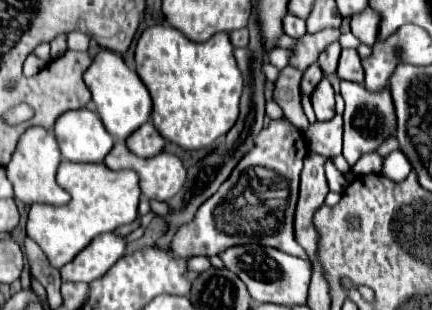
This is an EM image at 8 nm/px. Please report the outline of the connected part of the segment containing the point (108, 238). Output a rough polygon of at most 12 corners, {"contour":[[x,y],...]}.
{"contour":[[104,232],[62,272],[62,282],[92,282],[124,256],[124,234]]}

